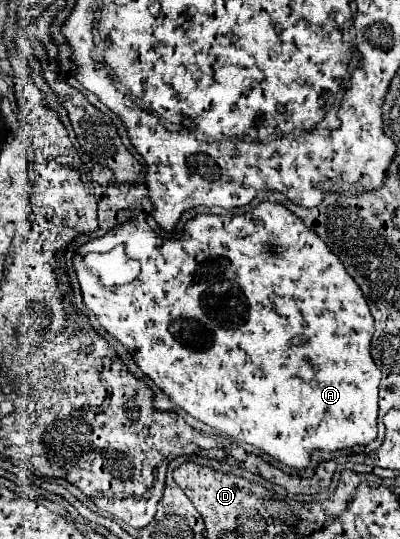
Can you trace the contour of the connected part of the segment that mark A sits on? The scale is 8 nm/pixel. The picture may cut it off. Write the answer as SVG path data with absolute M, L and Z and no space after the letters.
M264 201L260 203L252 213L236 215L236 217L220 217L220 215L198 215L196 219L190 219L190 223L184 229L182 239L164 239L160 237L144 217L134 217L122 225L116 225L112 231L108 231L104 237L92 239L90 243L82 245L78 249L78 255L90 253L90 249L112 249L114 243L124 243L128 257L138 259L142 265L142 273L138 275L138 287L118 287L118 289L106 289L100 285L98 277L86 269L82 259L74 259L76 275L82 287L84 303L88 309L94 311L94 315L100 319L100 323L106 327L106 331L124 343L138 367L186 413L192 417L212 425L214 429L234 437L242 439L246 443L252 443L260 451L268 453L276 461L294 467L304 469L310 463L310 453L314 449L326 449L336 451L344 447L354 445L368 445L376 439L376 419L378 419L378 383L380 383L380 369L376 367L372 355L370 355L370 341L374 333L374 319L370 315L370 307L358 287L358 283L346 273L342 261L326 247L326 243L308 229L296 215L292 215L282 205Z

